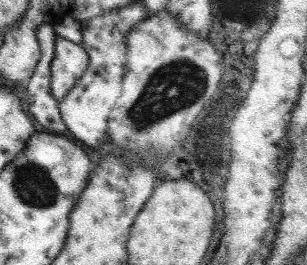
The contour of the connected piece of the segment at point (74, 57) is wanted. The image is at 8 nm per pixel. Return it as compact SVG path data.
M56 34L54 58L51 64L51 88L56 99L62 100L77 84L88 67L88 56L82 44Z

